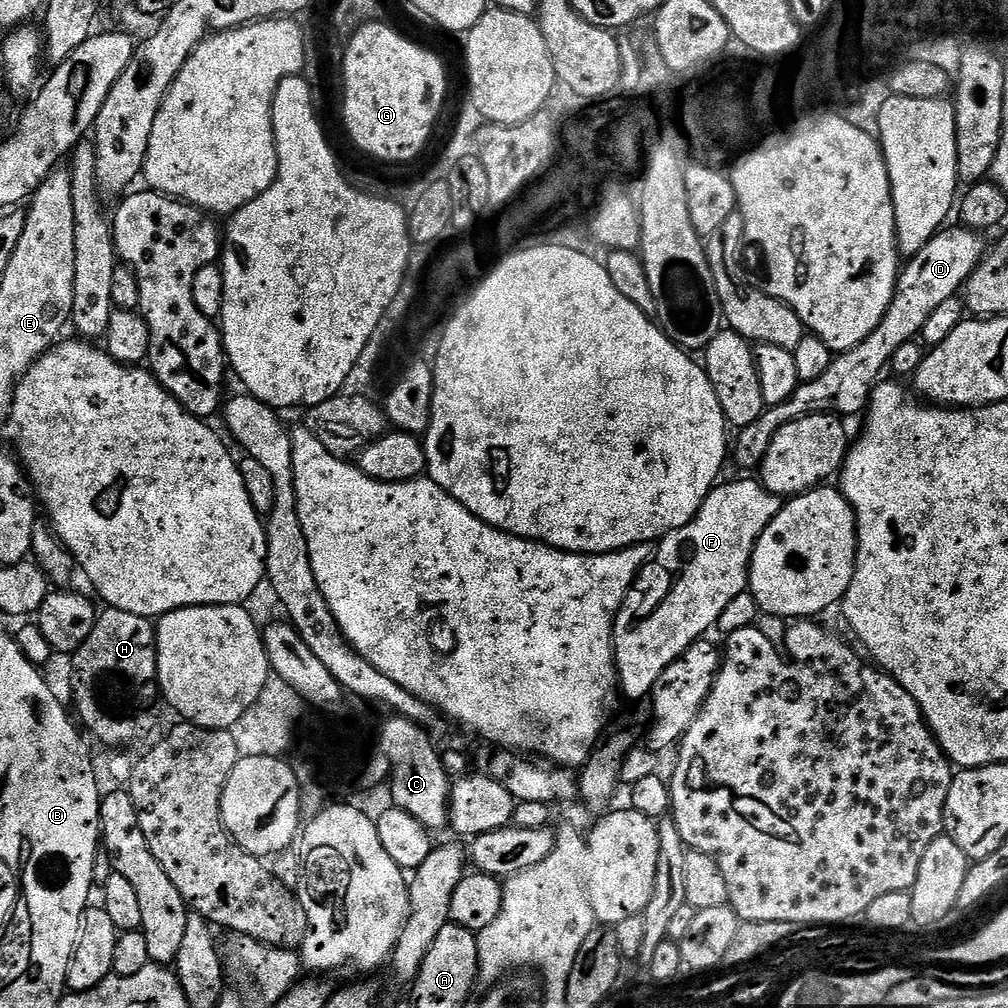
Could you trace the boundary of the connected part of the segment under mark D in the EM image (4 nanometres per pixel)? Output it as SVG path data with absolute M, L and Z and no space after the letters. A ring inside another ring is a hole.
M963 226L945 227L937 232L936 237L916 256L911 257L903 265L900 281L896 284L896 293L890 302L890 310L878 324L878 330L866 338L858 346L848 352L839 353L832 364L814 380L802 382L798 390L786 402L773 408L765 407L764 413L750 426L739 429L734 436L734 460L744 468L759 469L764 460L766 450L770 450L770 442L782 426L803 416L838 416L849 418L865 411L872 400L872 389L885 375L898 346L919 337L922 326L926 326L926 318L938 310L938 305L946 302L946 298L957 295L967 284L970 274L980 265L986 255L985 237L981 233Z

